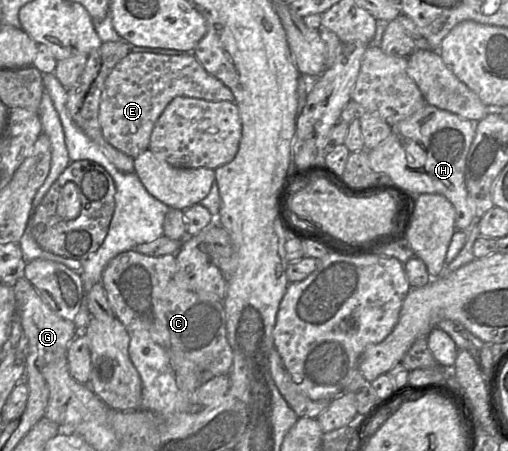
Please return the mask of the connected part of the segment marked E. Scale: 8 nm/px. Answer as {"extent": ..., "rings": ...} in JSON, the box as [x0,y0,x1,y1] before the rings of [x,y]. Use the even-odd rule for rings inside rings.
{"extent":[99,53,234,159],"rings":[[[129,53],[105,80],[99,109],[99,123],[105,139],[135,159],[149,148],[153,128],[168,104],[176,97],[211,102],[234,102],[232,91],[209,74],[193,53],[160,55]]]}

